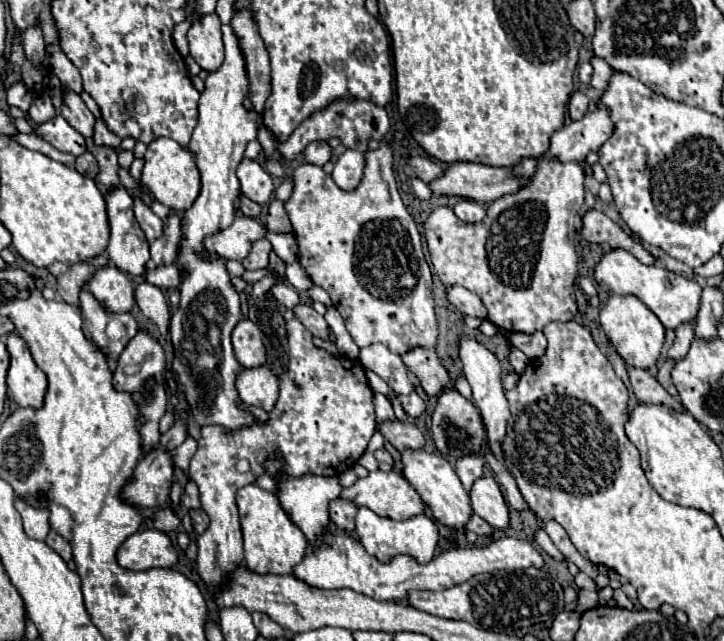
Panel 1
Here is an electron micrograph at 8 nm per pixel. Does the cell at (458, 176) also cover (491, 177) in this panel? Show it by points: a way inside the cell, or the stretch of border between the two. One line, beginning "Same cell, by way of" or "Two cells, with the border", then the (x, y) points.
Same cell, by way of (456, 172)

